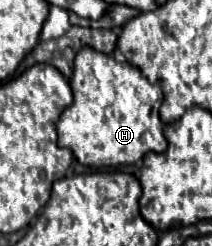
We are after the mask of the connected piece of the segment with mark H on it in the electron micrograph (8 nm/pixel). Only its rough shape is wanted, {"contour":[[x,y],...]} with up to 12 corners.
{"contour":[[83,47],[59,145],[87,167],[163,153],[161,83]]}

